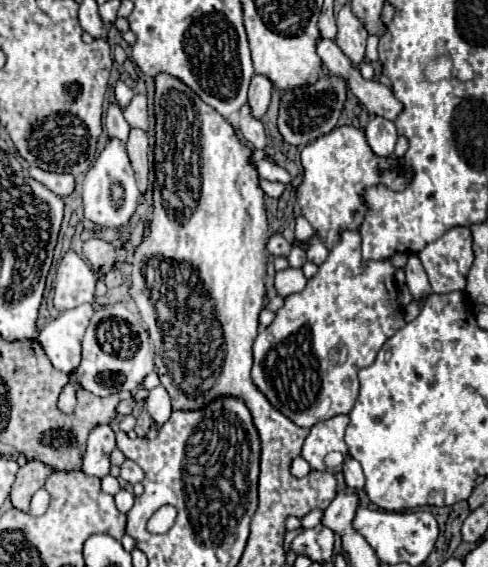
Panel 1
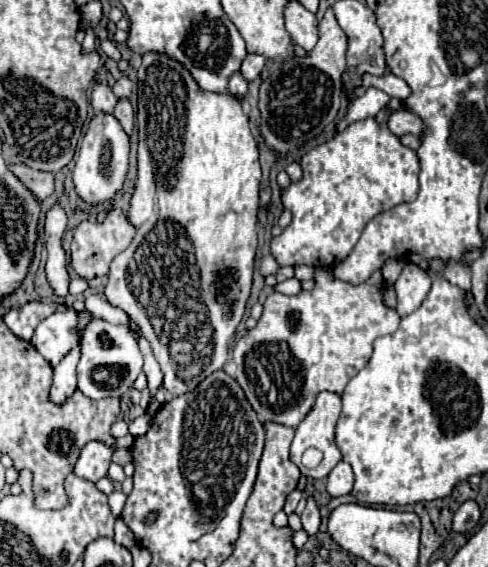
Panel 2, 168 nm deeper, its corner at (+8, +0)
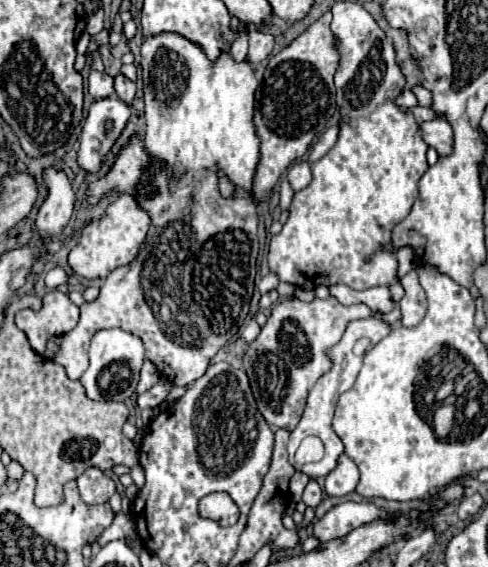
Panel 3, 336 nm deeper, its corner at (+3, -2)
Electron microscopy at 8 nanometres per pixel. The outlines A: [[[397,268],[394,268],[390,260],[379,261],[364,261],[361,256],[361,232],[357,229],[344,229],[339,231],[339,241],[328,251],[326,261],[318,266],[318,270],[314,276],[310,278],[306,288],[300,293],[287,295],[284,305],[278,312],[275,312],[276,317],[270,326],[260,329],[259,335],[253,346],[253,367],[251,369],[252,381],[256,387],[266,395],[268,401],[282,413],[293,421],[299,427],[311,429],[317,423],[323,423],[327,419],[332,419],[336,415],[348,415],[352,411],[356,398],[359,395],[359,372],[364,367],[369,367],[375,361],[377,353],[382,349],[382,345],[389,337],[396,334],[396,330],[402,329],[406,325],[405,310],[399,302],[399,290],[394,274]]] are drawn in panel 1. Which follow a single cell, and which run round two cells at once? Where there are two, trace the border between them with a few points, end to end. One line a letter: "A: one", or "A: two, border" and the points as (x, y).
A: one

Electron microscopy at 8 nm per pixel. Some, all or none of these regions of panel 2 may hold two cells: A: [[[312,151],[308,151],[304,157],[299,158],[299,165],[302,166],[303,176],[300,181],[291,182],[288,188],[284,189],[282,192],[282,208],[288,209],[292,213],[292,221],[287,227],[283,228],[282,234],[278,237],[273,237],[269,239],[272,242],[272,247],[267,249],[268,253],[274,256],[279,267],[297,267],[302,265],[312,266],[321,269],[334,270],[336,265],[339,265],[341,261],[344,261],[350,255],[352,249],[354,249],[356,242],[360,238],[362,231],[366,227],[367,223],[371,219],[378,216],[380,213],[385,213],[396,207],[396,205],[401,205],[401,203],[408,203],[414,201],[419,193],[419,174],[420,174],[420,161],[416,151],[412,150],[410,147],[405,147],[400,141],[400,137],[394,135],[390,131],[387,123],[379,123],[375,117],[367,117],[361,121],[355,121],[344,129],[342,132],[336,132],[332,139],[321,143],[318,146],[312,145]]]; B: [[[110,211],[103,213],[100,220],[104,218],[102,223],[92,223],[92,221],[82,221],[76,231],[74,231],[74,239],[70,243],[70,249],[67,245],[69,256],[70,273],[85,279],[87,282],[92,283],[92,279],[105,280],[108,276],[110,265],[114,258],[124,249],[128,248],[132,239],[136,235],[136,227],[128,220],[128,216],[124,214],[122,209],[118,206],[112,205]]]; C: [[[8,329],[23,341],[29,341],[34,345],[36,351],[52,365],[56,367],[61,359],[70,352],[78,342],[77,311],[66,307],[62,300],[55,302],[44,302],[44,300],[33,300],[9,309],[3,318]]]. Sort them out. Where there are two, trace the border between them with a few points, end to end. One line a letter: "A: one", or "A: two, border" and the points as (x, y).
A: one
B: one
C: two, border (68, 309), (46, 316), (33, 330), (30, 337), (31, 341)

